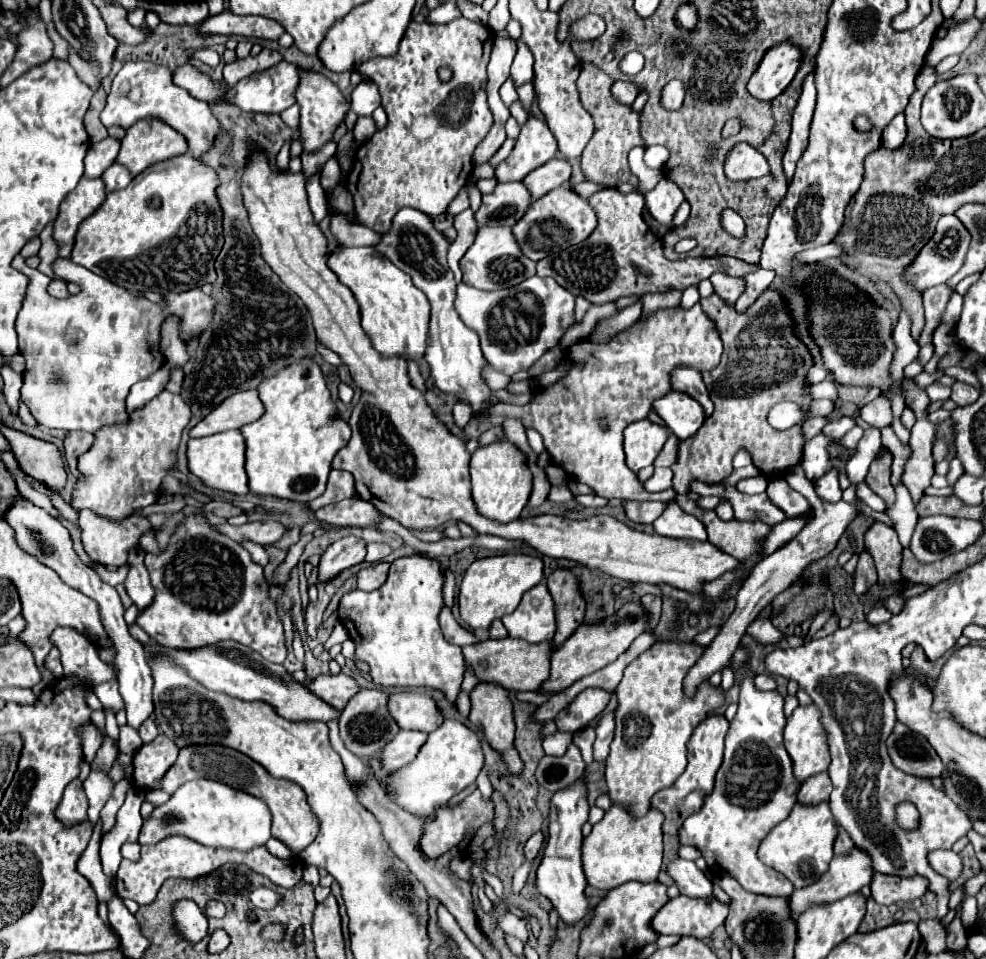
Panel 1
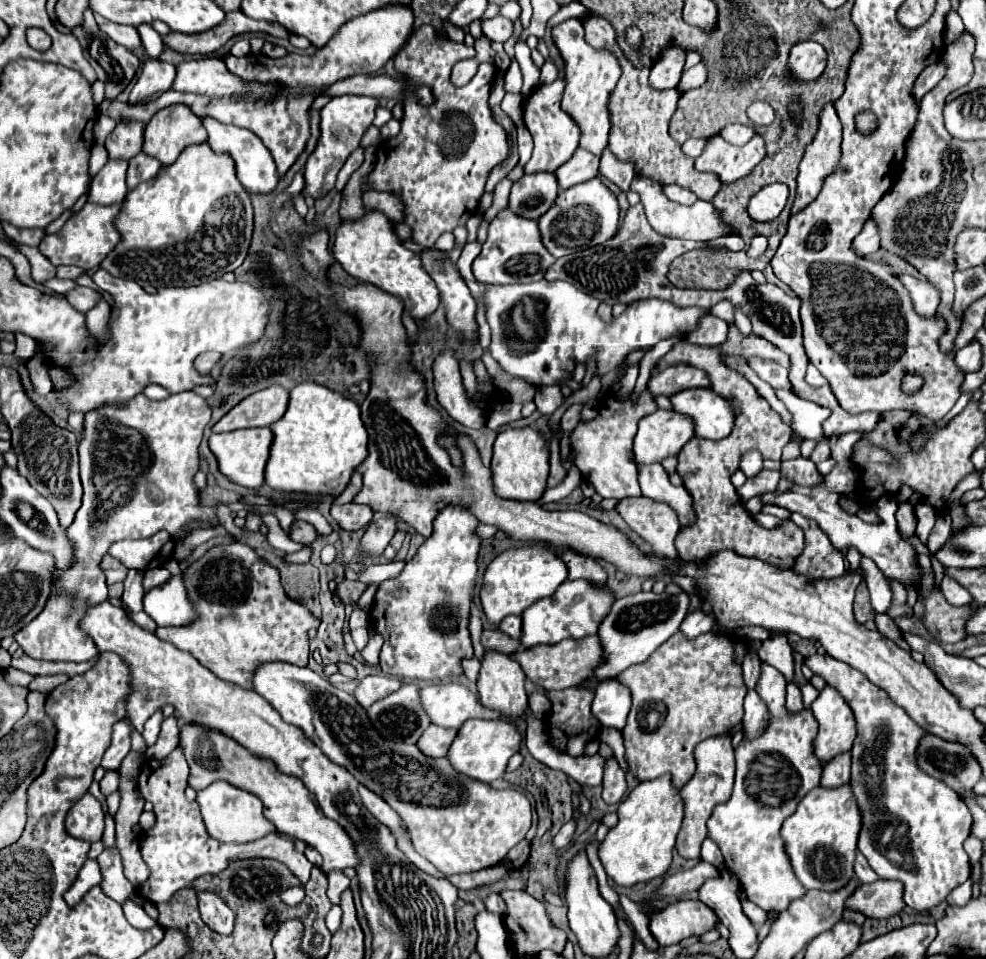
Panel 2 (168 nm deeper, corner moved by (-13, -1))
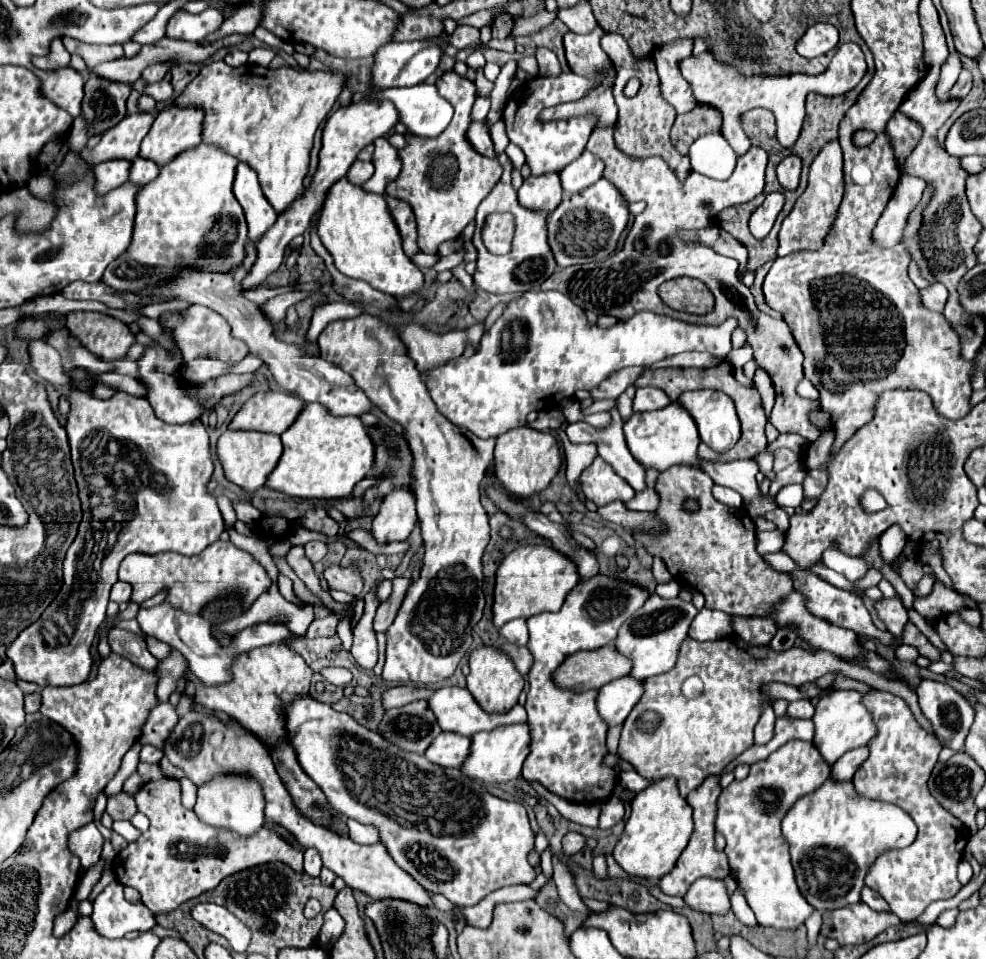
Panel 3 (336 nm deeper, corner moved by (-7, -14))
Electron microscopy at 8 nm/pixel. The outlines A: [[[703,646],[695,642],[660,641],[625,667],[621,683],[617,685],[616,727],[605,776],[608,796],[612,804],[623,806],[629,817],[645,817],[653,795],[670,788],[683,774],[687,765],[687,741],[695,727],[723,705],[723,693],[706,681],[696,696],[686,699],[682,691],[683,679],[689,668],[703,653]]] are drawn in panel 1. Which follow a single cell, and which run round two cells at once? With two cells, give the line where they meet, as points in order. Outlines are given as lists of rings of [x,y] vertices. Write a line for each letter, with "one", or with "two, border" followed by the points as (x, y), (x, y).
A: one

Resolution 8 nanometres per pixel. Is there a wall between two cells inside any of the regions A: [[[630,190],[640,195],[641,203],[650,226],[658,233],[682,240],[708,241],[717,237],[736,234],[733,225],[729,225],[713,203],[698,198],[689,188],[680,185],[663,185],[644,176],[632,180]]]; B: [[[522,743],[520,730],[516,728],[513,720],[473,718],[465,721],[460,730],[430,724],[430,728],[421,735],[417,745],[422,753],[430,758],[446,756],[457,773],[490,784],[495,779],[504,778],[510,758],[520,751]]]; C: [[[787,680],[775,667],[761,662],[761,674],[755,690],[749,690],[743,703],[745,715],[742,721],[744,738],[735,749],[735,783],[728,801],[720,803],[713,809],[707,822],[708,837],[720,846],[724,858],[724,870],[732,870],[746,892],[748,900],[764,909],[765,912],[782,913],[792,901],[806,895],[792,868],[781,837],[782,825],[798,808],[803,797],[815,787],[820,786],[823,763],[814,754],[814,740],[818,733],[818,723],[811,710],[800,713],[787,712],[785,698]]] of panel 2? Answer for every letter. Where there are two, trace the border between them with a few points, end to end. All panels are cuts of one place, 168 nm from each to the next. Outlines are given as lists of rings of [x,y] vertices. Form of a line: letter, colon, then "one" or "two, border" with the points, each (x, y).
A: two, border (662, 186), (662, 193), (669, 200), (679, 204), (688, 206), (699, 199)
B: two, border (459, 730), (451, 743), (446, 755)
C: two, border (756, 690), (770, 713), (770, 720), (763, 732), (756, 738), (743, 740)

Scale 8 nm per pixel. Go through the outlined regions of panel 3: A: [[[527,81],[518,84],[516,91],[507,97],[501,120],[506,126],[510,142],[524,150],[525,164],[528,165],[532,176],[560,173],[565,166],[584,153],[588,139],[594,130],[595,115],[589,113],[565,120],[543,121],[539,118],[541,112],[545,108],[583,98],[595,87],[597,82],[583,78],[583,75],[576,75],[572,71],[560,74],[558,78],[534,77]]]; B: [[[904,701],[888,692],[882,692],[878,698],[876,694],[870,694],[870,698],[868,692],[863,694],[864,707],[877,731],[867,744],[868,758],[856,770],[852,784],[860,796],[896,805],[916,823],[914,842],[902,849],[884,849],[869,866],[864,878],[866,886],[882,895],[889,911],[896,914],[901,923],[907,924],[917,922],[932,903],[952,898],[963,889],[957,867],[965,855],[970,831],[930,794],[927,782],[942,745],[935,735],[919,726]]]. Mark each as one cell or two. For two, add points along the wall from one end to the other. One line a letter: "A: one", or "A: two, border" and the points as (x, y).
A: one
B: one

